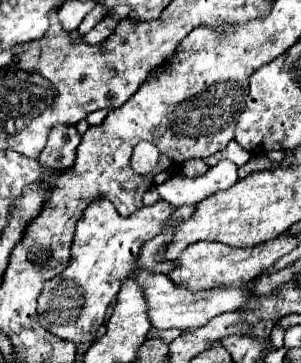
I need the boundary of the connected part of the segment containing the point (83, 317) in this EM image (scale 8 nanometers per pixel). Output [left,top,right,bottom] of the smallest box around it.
[37,201,175,341]

